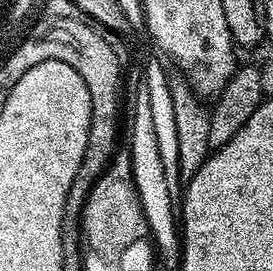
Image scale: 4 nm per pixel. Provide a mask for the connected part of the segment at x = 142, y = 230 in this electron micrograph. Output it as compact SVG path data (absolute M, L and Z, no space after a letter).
M121 145L121 148L112 152L108 166L100 177L95 181L93 188L89 190L85 204L81 211L81 233L84 242L90 242L93 247L107 250L120 255L133 241L146 238L149 226L143 213L143 201L139 201L139 189L135 189L135 173L131 169L131 153L128 146Z

